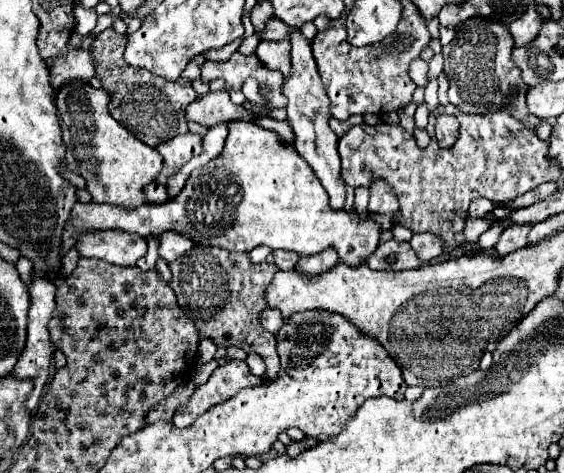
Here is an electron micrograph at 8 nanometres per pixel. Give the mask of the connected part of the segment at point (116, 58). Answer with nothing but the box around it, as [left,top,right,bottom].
[89,27,195,147]

